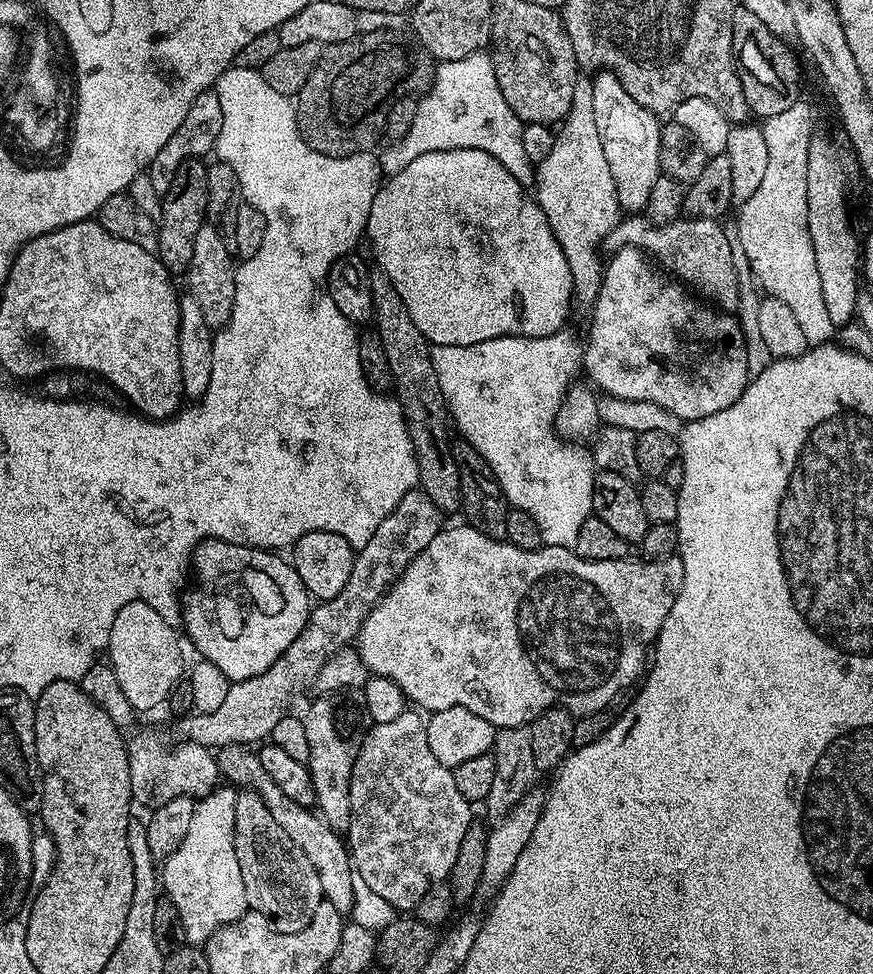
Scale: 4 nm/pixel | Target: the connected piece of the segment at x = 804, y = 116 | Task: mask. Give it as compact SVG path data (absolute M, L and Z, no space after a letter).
M797 102L790 110L782 110L782 114L767 117L762 124L766 146L770 150L770 158L766 165L766 175L758 190L745 204L739 205L740 221L736 224L738 248L744 251L744 260L753 267L756 283L768 296L778 298L778 302L786 302L787 308L794 314L802 334L806 334L809 345L827 344L833 339L834 325L826 314L826 302L822 302L822 286L818 283L818 266L814 266L814 246L810 246L810 230L806 222L806 170L808 169L808 147L814 139L812 132L812 112Z

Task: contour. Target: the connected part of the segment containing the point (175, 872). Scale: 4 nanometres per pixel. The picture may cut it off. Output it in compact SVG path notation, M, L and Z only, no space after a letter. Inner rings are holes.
M220 786L196 805L194 818L190 818L190 830L186 838L162 864L162 888L181 915L181 926L186 927L191 940L210 938L223 924L232 924L249 911L246 890L242 886L242 870L238 870L238 858L234 854L234 810L236 792L231 787Z

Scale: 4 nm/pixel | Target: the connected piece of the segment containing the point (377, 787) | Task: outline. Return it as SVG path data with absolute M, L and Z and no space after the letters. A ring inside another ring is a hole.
M405 710L398 714L398 718L381 724L373 723L371 727L360 741L350 774L350 826L346 843L359 883L370 886L370 890L386 898L390 906L412 910L430 886L447 881L454 858L458 858L458 846L462 846L466 830L474 823L473 805L462 798L452 769L434 758L434 750L430 750L426 738L428 726L419 711Z

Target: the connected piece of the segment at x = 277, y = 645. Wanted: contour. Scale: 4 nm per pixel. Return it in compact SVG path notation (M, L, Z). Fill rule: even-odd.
M205 538L192 549L190 557L190 580L192 589L182 596L182 628L188 631L194 647L203 659L214 662L230 682L254 678L270 666L302 634L310 611L310 593L296 569L283 555L247 543L232 544L231 539Z

